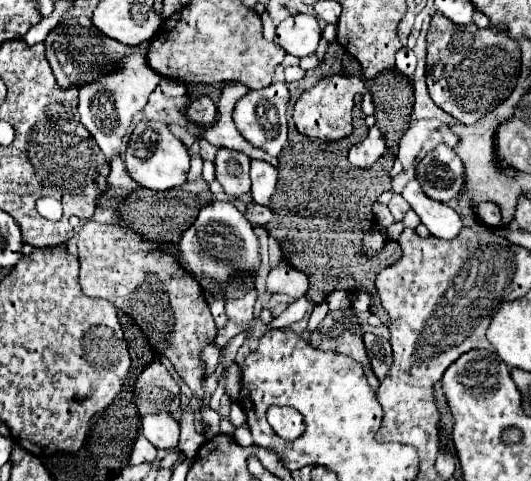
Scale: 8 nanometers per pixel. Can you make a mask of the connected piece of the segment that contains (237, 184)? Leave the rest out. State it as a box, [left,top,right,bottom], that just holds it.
[216,148,250,196]

